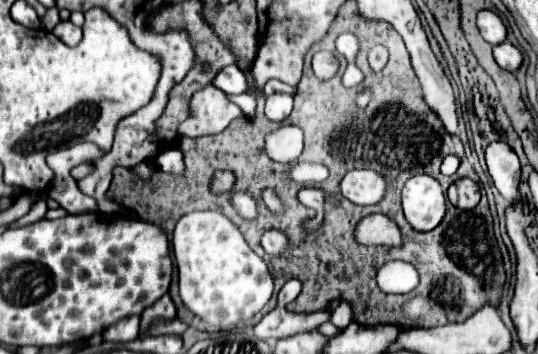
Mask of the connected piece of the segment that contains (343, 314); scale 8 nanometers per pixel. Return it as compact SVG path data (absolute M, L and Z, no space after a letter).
M344 301L344 303L338 303L334 309L332 309L332 315L330 315L330 323L334 323L338 329L344 329L348 327L352 321L352 309L350 305Z

